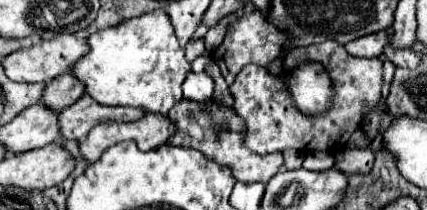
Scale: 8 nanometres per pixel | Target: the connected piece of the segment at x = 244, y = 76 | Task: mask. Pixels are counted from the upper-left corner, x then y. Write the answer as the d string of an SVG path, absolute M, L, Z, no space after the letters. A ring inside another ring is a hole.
M326 41L318 45L308 45L302 49L290 49L284 57L290 59L290 69L282 69L280 75L272 75L266 67L246 65L234 79L230 91L234 95L234 109L246 119L248 139L246 147L254 153L274 153L284 149L298 151L340 151L346 147L350 135L362 125L364 113L376 109L380 103L382 89L382 59L360 59L346 53L344 45L338 41ZM298 63L322 63L330 75L332 89L336 91L334 101L326 113L304 115L290 97L286 89L286 77Z

